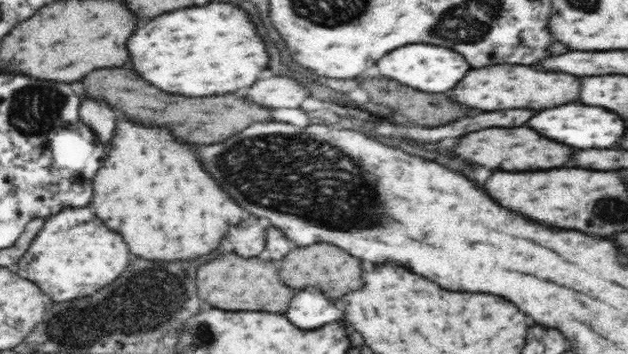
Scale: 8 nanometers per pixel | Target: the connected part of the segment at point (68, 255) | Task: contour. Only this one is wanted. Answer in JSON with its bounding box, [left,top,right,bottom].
[18,206,130,301]

